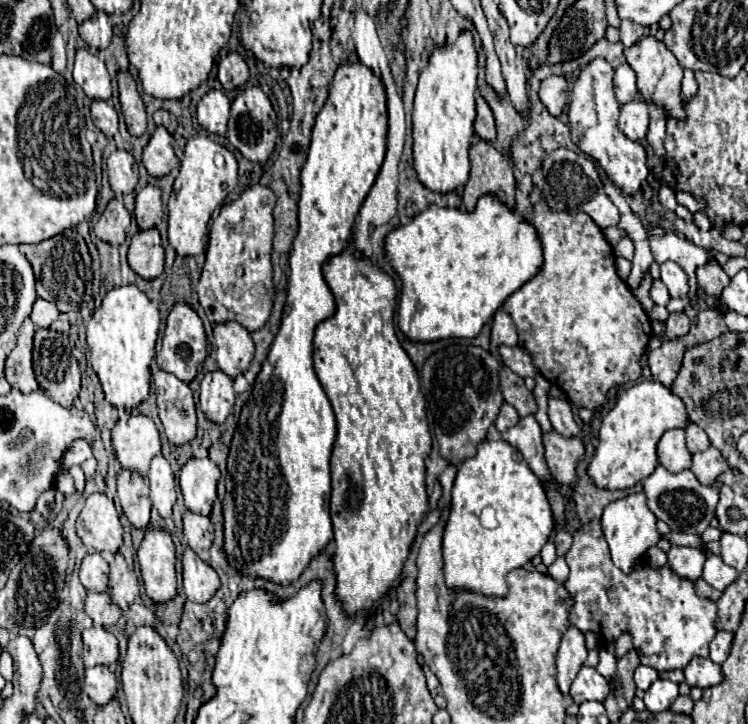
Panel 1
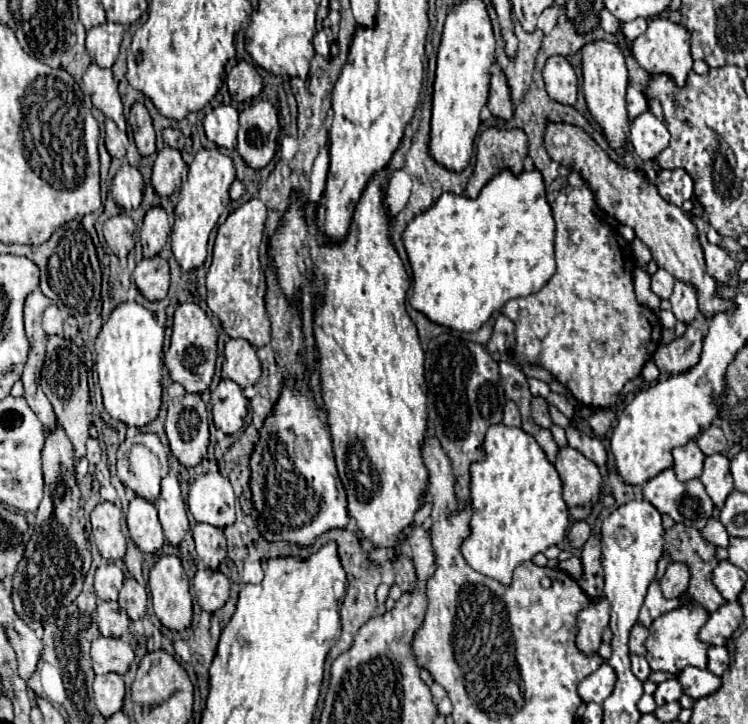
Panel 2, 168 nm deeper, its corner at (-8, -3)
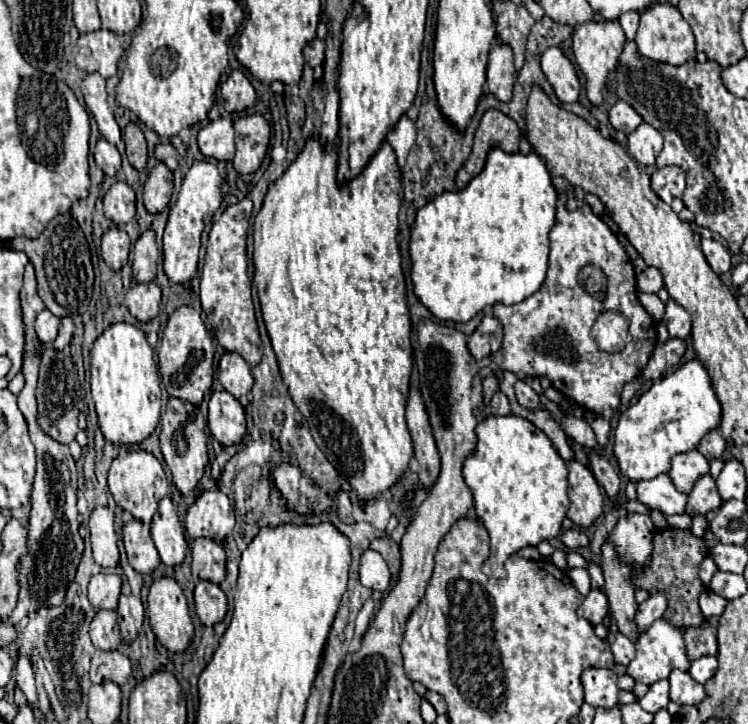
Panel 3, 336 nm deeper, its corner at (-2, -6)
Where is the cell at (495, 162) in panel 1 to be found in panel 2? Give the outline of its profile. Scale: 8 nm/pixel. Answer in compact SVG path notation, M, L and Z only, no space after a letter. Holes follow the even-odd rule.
M486 129L476 145L476 165L466 187L466 197L476 199L482 187L504 169L520 175L528 155L528 139L524 131Z

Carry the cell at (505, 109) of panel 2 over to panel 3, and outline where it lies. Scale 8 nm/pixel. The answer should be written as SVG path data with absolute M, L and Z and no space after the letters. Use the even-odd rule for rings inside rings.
M496 40L490 50L486 78L488 78L488 90L498 100L508 102L512 98L512 88L514 88L514 78L516 78L514 54L512 54L512 48L502 40Z

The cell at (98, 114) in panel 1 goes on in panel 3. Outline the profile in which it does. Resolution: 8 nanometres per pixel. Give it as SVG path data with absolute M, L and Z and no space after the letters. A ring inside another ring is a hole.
M98 142L96 152L93 153L95 162L106 176L115 177L120 170L120 152L116 150L116 146L108 144L108 142Z

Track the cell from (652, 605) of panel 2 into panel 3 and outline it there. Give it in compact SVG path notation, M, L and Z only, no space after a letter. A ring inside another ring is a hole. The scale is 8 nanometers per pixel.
M710 588L702 590L702 594L700 594L700 608L702 608L704 616L708 616L708 618L718 618L724 612L726 604L728 604L728 600L718 596Z

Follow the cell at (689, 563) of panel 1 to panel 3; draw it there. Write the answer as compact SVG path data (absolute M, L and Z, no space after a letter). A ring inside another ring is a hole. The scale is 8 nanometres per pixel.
M652 594L646 602L642 602L636 610L634 616L634 624L638 628L638 632L646 632L654 620L662 618L662 614L666 612L666 596L664 594Z

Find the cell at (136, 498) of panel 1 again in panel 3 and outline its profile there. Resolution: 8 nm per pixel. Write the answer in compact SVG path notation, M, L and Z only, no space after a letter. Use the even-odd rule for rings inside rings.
M128 522L124 526L124 548L128 554L130 566L140 574L152 574L158 564L158 550L150 538L150 528L142 522Z

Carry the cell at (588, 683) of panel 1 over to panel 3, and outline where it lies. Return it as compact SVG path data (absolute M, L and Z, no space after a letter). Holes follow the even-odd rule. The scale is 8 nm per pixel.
M590 668L582 674L584 700L590 706L614 708L618 704L618 674L610 668Z

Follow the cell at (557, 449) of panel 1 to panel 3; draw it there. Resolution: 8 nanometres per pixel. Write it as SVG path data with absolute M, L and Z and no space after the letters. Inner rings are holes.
M572 460L568 462L568 472L570 472L568 474L568 484L570 484L568 486L568 498L570 498L568 518L580 528L588 528L602 514L604 498L600 494L600 488L592 472L586 466Z

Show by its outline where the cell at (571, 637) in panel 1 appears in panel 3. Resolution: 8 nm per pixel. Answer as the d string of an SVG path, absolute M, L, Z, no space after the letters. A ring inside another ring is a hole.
M590 590L590 594L584 598L584 602L578 608L578 616L590 620L594 626L604 620L608 614L608 598L602 590Z

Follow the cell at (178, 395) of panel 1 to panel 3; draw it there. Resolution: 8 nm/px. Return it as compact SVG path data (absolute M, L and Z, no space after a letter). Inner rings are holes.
M170 398L160 422L162 422L160 448L162 448L164 462L168 464L172 478L174 478L174 484L180 490L180 494L188 496L190 492L194 492L194 488L198 486L198 482L204 476L204 470L208 466L206 418L202 416L202 412L194 404L180 400L180 398Z

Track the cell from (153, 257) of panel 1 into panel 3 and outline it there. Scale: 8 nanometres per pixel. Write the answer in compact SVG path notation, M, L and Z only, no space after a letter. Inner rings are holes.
M150 282L150 284L134 284L124 298L130 314L140 320L148 322L156 318L158 308L160 308L160 286Z

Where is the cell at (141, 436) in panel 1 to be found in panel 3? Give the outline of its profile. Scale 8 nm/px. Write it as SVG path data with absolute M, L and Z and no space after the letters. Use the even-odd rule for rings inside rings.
M128 450L122 452L114 462L112 468L108 472L108 486L110 492L116 500L116 504L130 512L134 520L142 522L142 524L150 524L152 516L158 512L158 502L170 494L170 486L168 486L168 478L164 474L162 464L148 452L144 450Z

